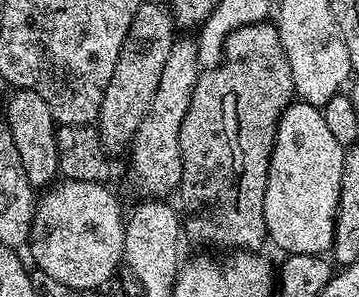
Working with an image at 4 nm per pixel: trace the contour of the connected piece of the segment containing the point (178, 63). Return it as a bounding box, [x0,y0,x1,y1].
[129,36,200,199]

